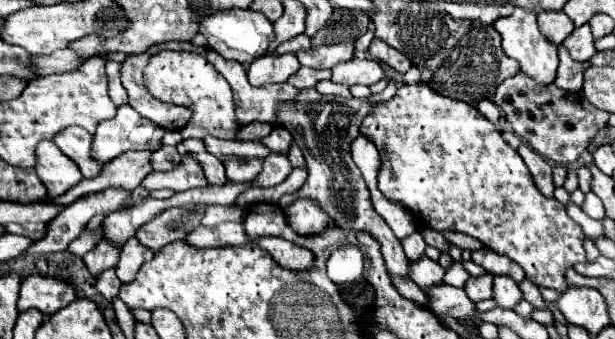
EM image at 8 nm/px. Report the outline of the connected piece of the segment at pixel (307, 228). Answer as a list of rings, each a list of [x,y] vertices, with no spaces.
[[[296,200],[290,208],[284,210],[288,224],[298,236],[318,236],[328,226],[328,216],[322,216],[320,208],[312,204],[312,200]]]

